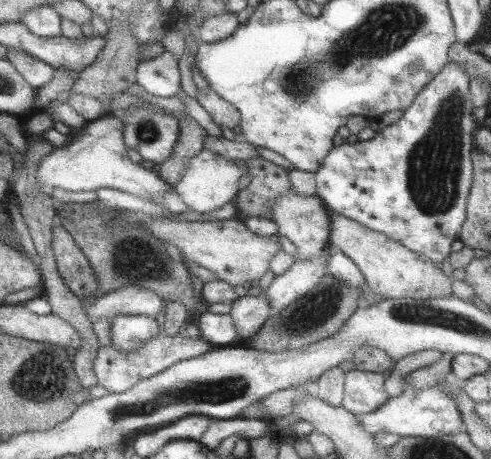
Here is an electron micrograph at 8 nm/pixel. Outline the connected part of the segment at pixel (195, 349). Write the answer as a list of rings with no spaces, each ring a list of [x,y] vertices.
[[[159,335],[146,343],[146,345],[142,345],[140,349],[132,351],[132,353],[122,353],[120,349],[113,345],[101,347],[94,366],[94,372],[96,372],[96,376],[99,379],[100,386],[104,387],[109,393],[120,394],[137,386],[142,379],[150,379],[160,374],[160,372],[174,367],[182,360],[200,357],[213,349],[212,344],[201,336],[186,338],[183,335]]]

